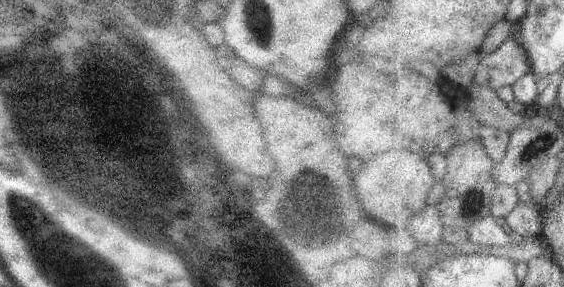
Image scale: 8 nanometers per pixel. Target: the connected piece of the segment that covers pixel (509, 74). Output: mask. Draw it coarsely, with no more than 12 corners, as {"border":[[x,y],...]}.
{"border":[[511,37],[486,55],[477,83],[501,89],[533,71],[525,46]]}

